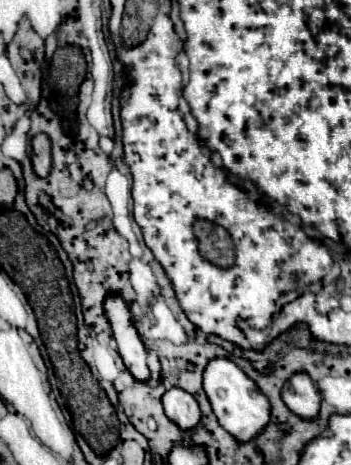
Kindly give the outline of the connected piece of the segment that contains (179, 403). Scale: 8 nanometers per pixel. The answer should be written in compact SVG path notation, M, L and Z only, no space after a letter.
M169 388L163 396L161 396L161 402L163 402L163 410L165 414L183 430L189 430L189 428L195 428L201 420L201 412L199 412L199 404L197 400L185 392L183 388Z

